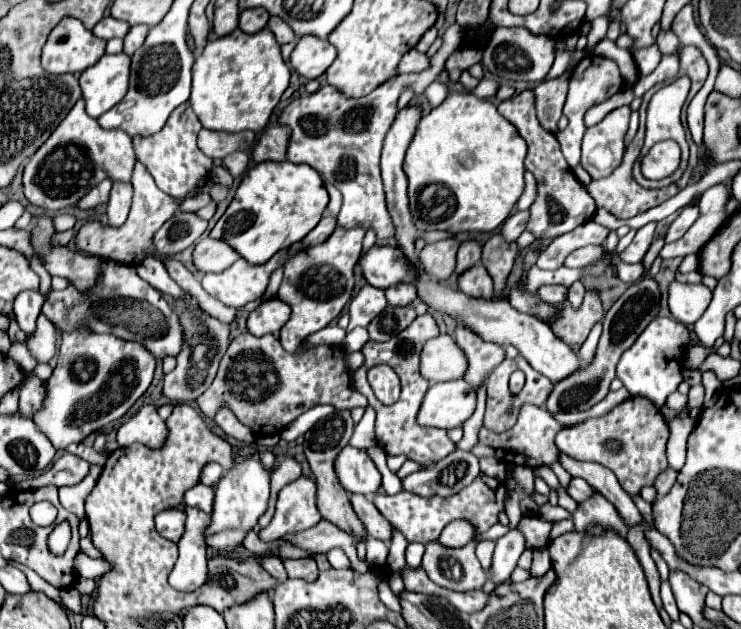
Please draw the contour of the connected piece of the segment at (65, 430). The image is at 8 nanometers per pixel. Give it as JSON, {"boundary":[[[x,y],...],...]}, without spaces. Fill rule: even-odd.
{"boundary":[[[84,331],[62,335],[58,365],[46,381],[46,397],[34,423],[54,447],[66,449],[70,443],[82,443],[94,431],[120,419],[146,393],[154,367],[156,359],[140,343]]]}

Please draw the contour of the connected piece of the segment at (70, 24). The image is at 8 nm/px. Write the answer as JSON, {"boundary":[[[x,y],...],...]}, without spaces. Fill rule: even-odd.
{"boundary":[[[64,17],[48,35],[42,49],[42,67],[48,73],[82,73],[96,65],[106,51],[106,41],[84,27],[80,19]]]}

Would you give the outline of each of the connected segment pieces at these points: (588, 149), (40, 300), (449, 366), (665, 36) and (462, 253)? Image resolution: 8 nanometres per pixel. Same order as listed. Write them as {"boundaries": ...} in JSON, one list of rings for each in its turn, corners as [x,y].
{"boundaries":[[[[628,105],[610,111],[598,125],[590,127],[582,143],[580,165],[592,179],[608,177],[624,157],[624,137],[628,131],[632,109]]],[[[22,291],[14,299],[14,315],[24,333],[32,333],[36,327],[36,319],[40,315],[40,309],[44,305],[44,295],[38,291]]],[[[438,335],[430,339],[424,345],[420,359],[420,373],[430,383],[460,379],[468,369],[468,359],[464,351],[450,335]]],[[[660,33],[658,35],[658,45],[664,53],[672,53],[678,49],[678,39],[674,33]]],[[[468,239],[460,245],[458,249],[458,265],[456,265],[456,273],[460,275],[464,269],[476,265],[480,261],[480,255],[482,255],[482,247],[476,239]]]]}

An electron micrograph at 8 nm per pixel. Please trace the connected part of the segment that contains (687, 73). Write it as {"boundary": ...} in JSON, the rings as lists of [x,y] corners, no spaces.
{"boundary":[[[684,47],[678,53],[680,53],[680,77],[690,77],[692,81],[692,89],[688,95],[688,101],[690,101],[704,85],[708,75],[708,65],[698,47]]]}

